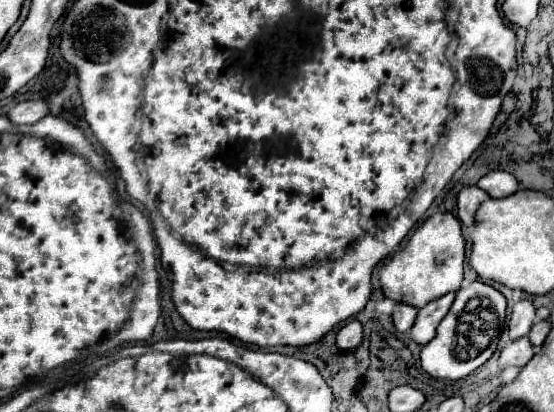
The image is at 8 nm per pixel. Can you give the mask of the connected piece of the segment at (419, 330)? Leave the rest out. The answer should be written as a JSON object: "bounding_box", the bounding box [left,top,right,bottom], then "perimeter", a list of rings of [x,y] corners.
{"bounding_box":[410,294,456,346],"perimeter":[[[444,294],[442,298],[434,298],[424,308],[420,308],[414,326],[410,328],[410,338],[416,344],[424,346],[436,336],[436,328],[442,322],[442,318],[446,316],[446,312],[450,310],[450,306],[454,302],[454,296],[456,294]]]}

